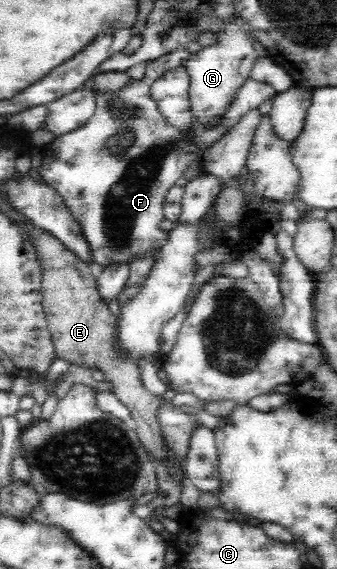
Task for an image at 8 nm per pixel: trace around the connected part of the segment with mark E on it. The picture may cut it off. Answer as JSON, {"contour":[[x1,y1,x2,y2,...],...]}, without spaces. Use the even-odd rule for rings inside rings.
{"contour":[[26,217,20,220,19,227,34,245,41,266,41,303,54,343,56,358,102,371,105,381,114,385,113,394,131,411,133,427,142,447,150,458,161,462,167,468,174,482,182,484,182,471,174,465,174,461,168,459,174,453,166,445,158,424,158,412,165,401,162,397,154,397,146,391,142,385,138,363,118,355,114,339,114,332,117,329,116,317,98,293,98,283,88,267,89,264,82,262,52,233,36,227]]}

